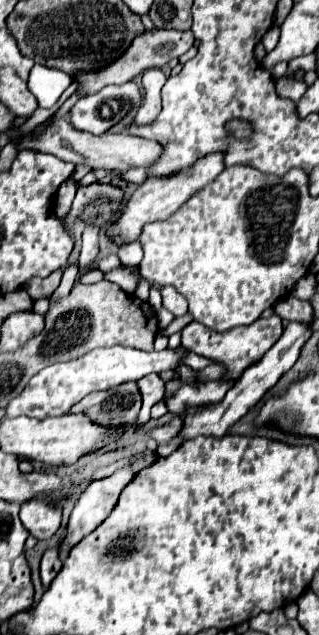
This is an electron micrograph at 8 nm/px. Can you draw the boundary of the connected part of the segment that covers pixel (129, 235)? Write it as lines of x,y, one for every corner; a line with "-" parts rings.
210,152
202,158
198,158
190,168
182,168
182,170
170,174
170,176
148,176
146,182
140,184
138,190
130,196
126,208
122,210
120,220
116,220
114,226
110,226
108,234
112,236
112,240
116,244
132,242
140,236
146,222
162,220
162,218
168,218
170,214
174,214
186,200
190,200
196,192
200,192
204,186
214,182
216,176
226,168
222,156
224,156
222,152

